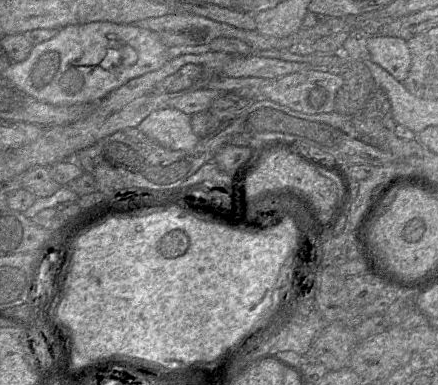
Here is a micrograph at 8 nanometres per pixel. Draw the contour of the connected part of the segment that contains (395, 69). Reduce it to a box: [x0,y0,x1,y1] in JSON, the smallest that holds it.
[367,36,411,82]

